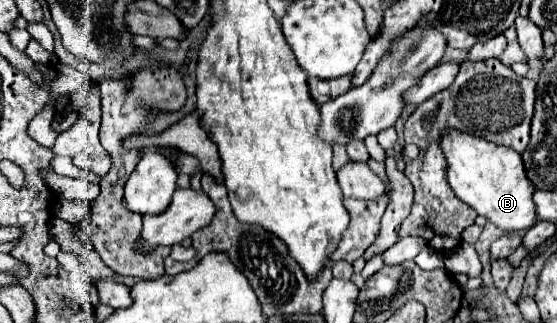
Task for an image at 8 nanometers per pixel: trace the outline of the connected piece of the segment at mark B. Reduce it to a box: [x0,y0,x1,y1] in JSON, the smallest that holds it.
[440,130,538,232]

